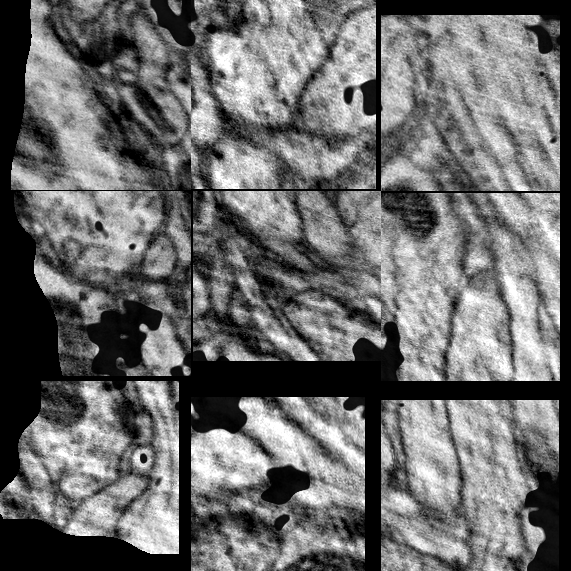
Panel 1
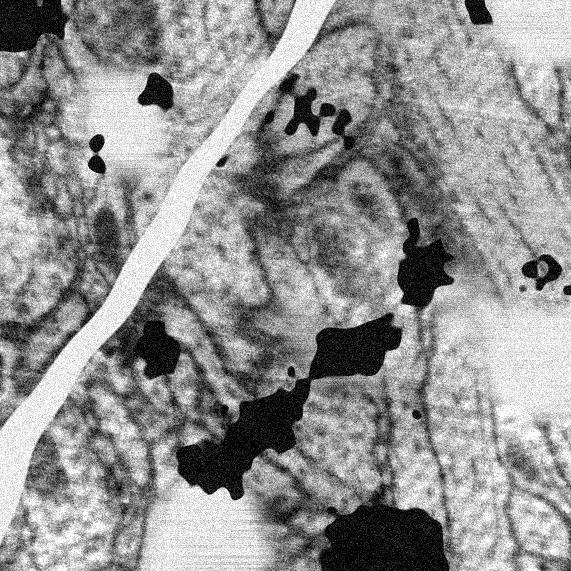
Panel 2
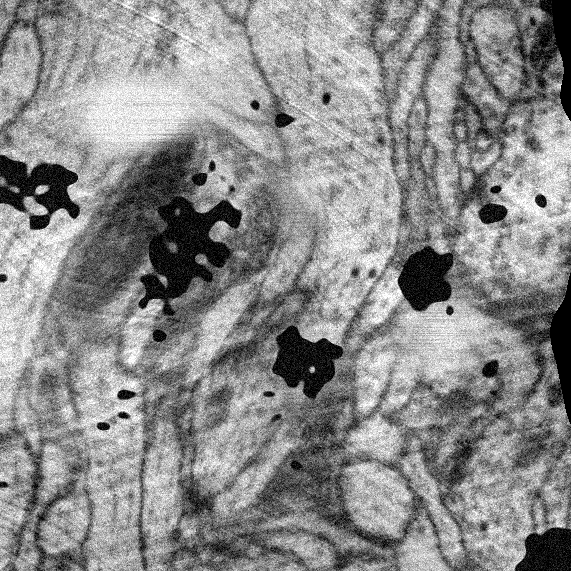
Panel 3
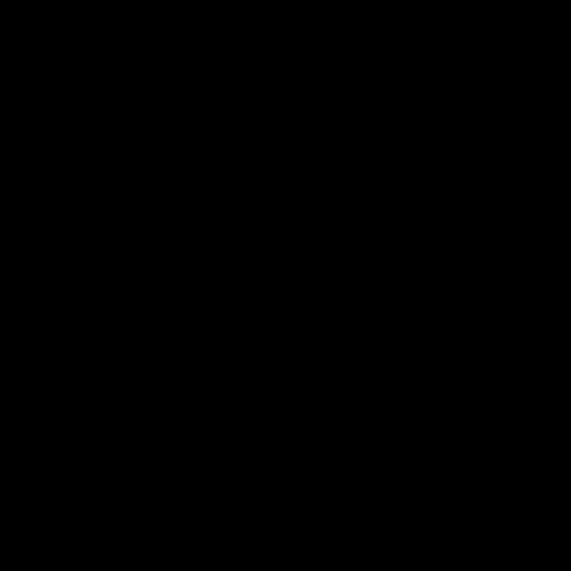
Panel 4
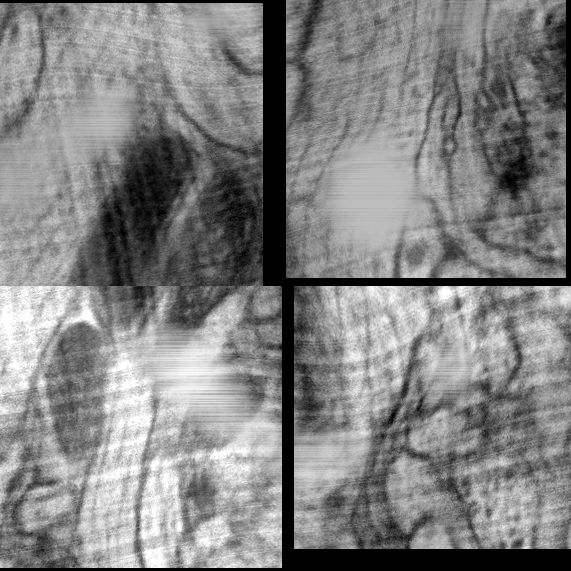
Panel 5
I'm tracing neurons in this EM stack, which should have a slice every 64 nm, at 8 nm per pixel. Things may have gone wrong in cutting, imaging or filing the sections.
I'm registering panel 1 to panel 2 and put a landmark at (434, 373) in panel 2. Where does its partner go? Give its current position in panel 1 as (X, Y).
(455, 344)

